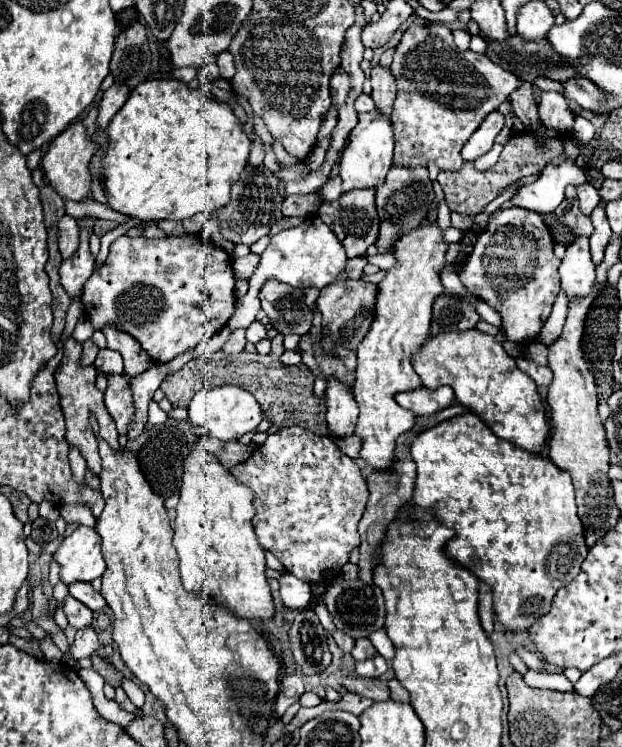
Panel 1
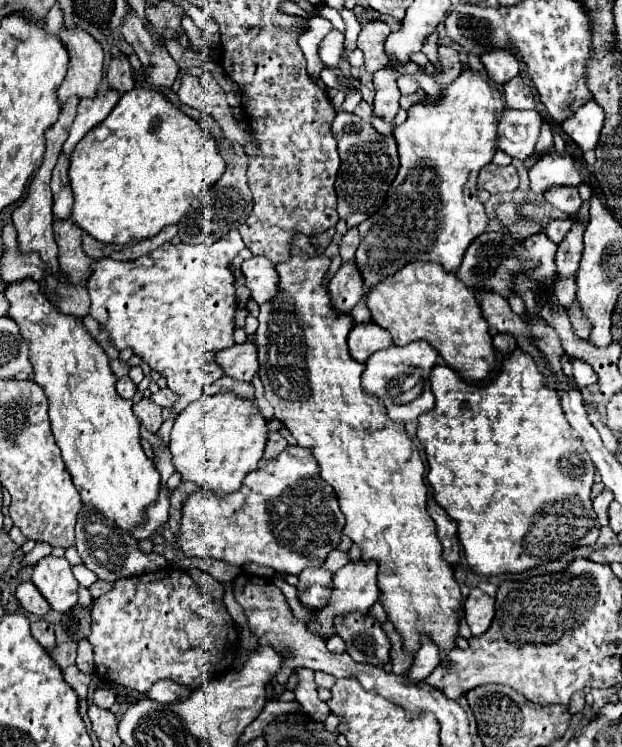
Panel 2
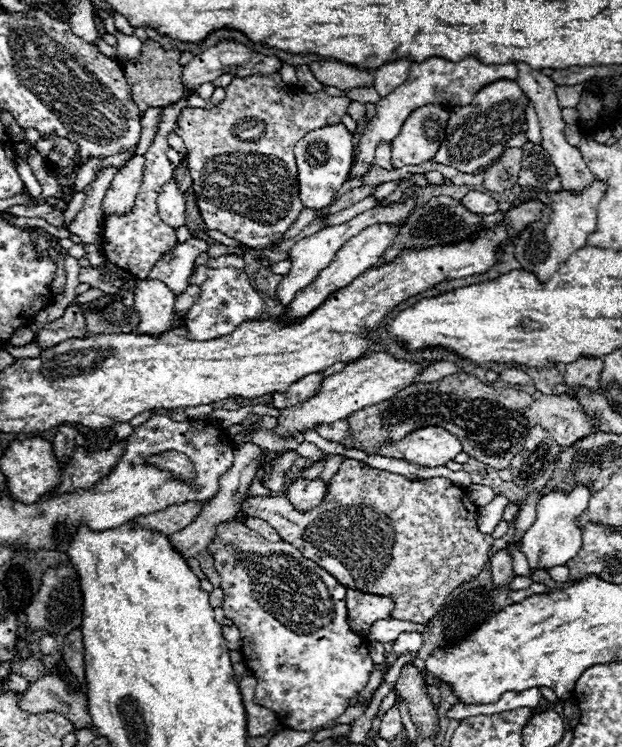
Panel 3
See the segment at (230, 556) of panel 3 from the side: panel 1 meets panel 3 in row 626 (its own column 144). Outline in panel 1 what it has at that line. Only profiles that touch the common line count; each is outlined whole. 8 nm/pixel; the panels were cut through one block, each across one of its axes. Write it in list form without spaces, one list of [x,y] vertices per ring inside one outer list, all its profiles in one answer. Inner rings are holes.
[[[200,234],[166,236],[160,240],[120,236],[112,242],[106,264],[98,268],[84,284],[82,304],[86,306],[96,330],[106,324],[114,324],[132,334],[154,362],[170,362],[176,356],[196,348],[200,342],[212,338],[226,326],[236,304],[234,284],[236,280],[232,274],[230,256],[216,248],[210,238],[202,238]]]

